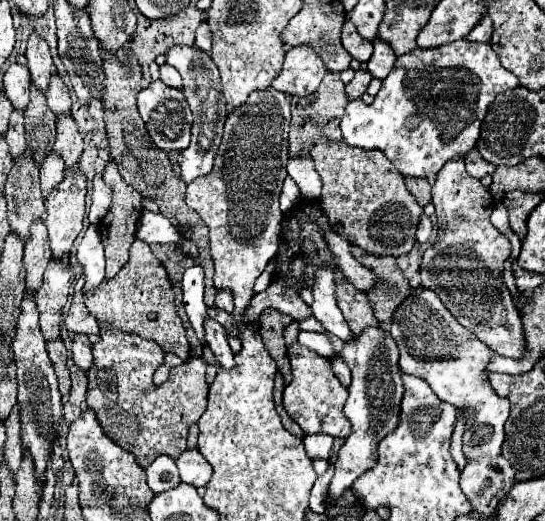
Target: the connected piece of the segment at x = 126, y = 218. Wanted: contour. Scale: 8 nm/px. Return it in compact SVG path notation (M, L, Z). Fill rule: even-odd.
M111 161L105 167L103 181L109 183L113 189L113 207L107 213L107 217L101 221L101 237L103 237L103 245L105 245L105 259L107 259L105 279L113 279L119 273L119 269L129 261L129 247L135 241L135 225L137 225L137 219L139 219L139 213L143 211L143 207L141 207L141 195L123 181L123 177L117 171L115 161Z

